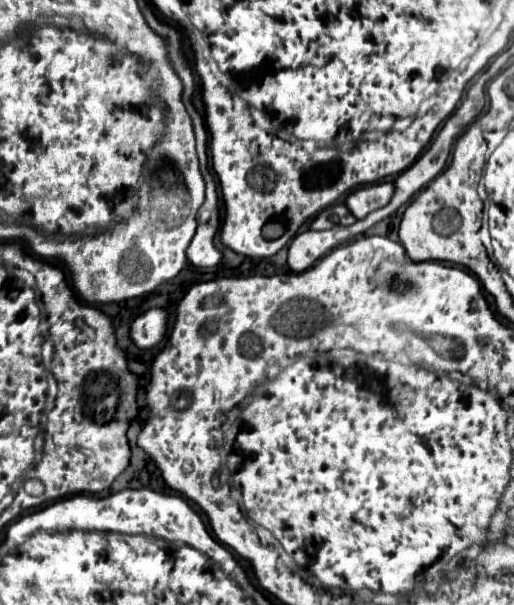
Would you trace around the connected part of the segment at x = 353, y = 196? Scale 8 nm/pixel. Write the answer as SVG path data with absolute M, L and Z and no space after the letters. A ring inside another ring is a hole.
M381 182L381 184L373 184L373 186L363 186L353 190L345 204L349 206L351 214L355 214L355 218L365 218L369 212L383 208L391 202L393 194L395 194L395 184L393 182Z

